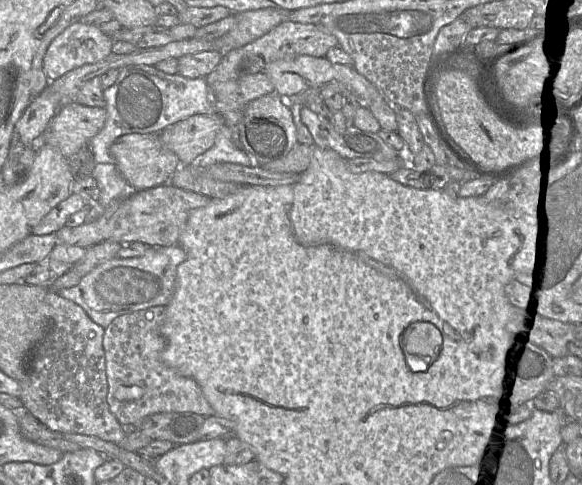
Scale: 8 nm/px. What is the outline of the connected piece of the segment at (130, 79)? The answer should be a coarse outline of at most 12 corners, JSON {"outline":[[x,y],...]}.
{"outline":[[152,65],[119,69],[89,141],[115,164],[122,135],[161,133],[217,113],[205,78]]}

